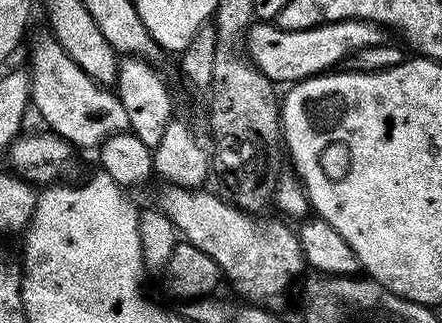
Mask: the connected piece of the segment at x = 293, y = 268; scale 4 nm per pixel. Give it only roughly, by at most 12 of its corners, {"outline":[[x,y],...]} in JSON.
{"outline":[[207,189],[157,206],[231,288],[272,305],[307,270],[300,241]]}

